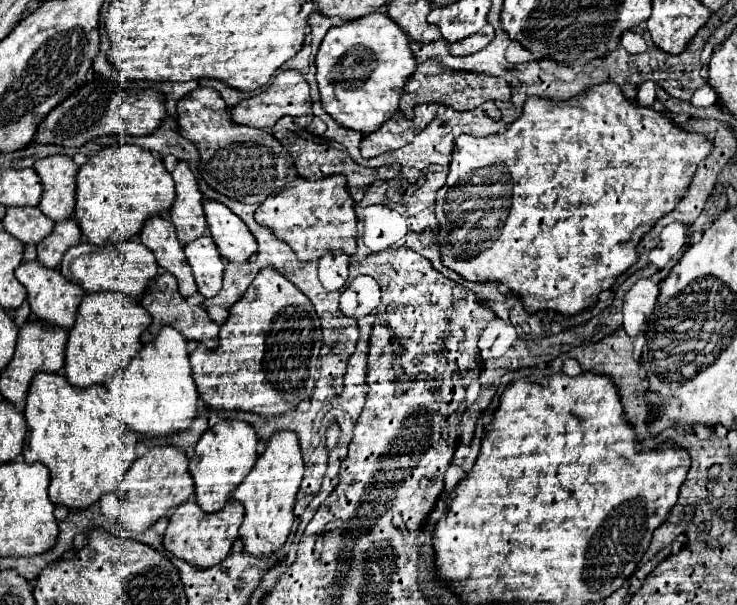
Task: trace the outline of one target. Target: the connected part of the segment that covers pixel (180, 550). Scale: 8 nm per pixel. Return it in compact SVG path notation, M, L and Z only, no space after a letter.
M189 500L173 510L169 526L163 536L163 548L195 568L211 568L217 562L223 562L231 552L231 546L239 536L241 522L243 522L243 508L237 502L229 502L217 514L205 514L195 502Z

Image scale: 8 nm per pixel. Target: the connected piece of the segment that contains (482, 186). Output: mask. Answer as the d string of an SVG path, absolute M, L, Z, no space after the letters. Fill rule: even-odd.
M603 82L599 86L593 86L585 94L575 96L567 102L551 102L551 100L543 100L537 96L529 98L525 102L521 118L517 118L503 134L495 134L495 136L487 136L487 138L475 138L469 134L461 134L455 140L453 158L449 164L449 176L447 176L445 186L437 192L437 200L435 200L435 216L439 220L437 244L439 244L439 252L441 252L441 262L443 262L443 266L451 268L453 272L457 272L459 276L463 276L469 282L505 284L513 294L517 294L521 298L521 302L529 314L551 310L551 312L563 314L567 318L575 316L575 314L583 312L585 308L595 306L599 292L609 290L615 284L615 280L629 266L633 266L639 260L637 246L639 246L641 238L655 226L655 220L663 218L665 214L669 214L673 210L673 206L677 206L677 202L683 198L687 186L695 174L699 162L705 160L705 156L709 156L711 150L713 150L713 146L701 134L689 134L689 132L681 130L673 120L665 118L663 114L659 114L651 108L637 106L631 100L625 100L619 86L613 82ZM483 206L485 206L485 210L501 210L501 234L497 234L497 242L493 242L493 246L489 246L489 250L477 250L477 254L461 254L461 246L457 246L457 242L453 242L453 238L457 238L457 226L461 226L461 222L469 222L469 214L477 214Z

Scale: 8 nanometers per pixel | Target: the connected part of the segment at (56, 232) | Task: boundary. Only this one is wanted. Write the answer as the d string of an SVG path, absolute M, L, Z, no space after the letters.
M73 218L65 220L65 222L57 222L53 228L53 234L49 234L45 240L41 240L37 244L37 260L45 268L57 268L61 264L63 254L71 246L77 246L81 242L81 238L83 238L83 234Z

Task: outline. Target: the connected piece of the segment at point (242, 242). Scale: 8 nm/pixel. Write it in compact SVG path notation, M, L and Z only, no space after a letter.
M205 200L203 208L211 238L217 244L221 256L233 264L249 262L249 258L257 254L257 242L245 222L221 202Z

